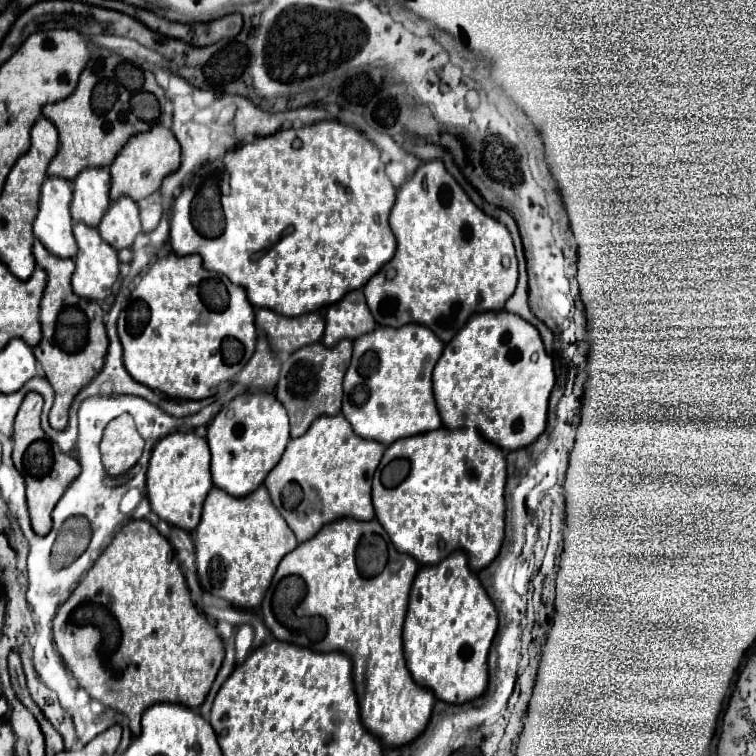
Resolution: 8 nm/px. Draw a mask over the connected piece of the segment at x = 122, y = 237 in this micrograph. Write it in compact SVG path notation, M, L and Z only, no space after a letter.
M125 195L111 201L111 205L109 205L107 213L103 215L97 229L99 229L101 237L117 251L131 247L135 237L141 233L137 203Z

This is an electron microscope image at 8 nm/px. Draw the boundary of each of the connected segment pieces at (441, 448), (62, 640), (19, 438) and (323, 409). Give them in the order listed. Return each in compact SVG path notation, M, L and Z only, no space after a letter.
M439 427L397 439L385 449L381 465L399 457L411 461L411 471L401 485L393 489L385 487L379 471L373 479L375 517L389 533L393 545L413 555L421 565L439 563L451 551L465 551L473 571L487 567L503 543L505 453L475 427Z
M131 519L131 521L127 521L119 529L119 533L111 541L111 545L107 545L107 549L99 555L99 559L95 561L95 565L85 573L85 579L81 579L81 583L71 593L71 597L59 607L59 611L57 611L55 619L53 619L53 635L55 635L55 647L57 647L57 651L61 653L63 661L71 669L71 673L77 677L79 685L93 699L99 699L103 705L125 713L129 717L129 721L131 721L133 735L139 735L141 733L141 715L153 703L161 703L161 701L165 701L165 703L181 703L185 707L197 709L205 701L205 695L209 693L209 689L211 689L211 685L215 681L215 675L217 675L217 671L221 667L221 661L225 657L223 639L219 637L215 625L191 601L189 587L185 583L185 577L181 573L181 567L179 567L179 561L177 561L177 555L175 555L171 543L149 521L143 521L143 519L141 521Z
M29 391L19 407L19 413L15 417L15 433L13 433L13 463L17 467L17 471L25 477L25 485L27 485L27 505L29 505L29 515L31 515L31 525L33 531L37 531L39 535L47 535L47 531L53 525L51 513L53 507L57 505L57 501L61 499L61 495L65 493L65 489L69 487L69 483L77 477L77 473L81 471L77 459L73 459L71 455L63 453L53 441L47 439L47 435L41 431L39 425L39 417L41 417L41 407L43 407L43 399L39 393Z
M341 339L335 347L325 347L321 341L305 345L291 355L283 357L279 383L275 387L277 399L285 405L291 421L291 437L303 435L319 415L341 413L343 397L343 375L351 359L351 341Z

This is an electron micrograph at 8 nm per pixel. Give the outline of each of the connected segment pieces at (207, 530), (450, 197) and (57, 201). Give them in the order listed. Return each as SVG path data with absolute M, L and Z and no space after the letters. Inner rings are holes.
M265 485L245 497L233 497L213 487L203 503L203 515L195 529L195 557L201 587L233 607L257 607L269 589L269 579L283 555L299 541L281 513L271 503Z
M441 159L421 161L417 171L397 189L389 225L397 239L395 257L363 285L363 295L379 325L401 327L405 323L421 323L433 329L435 335L447 343L465 325L471 313L503 309L505 301L515 291L517 259L509 229L501 221L483 213L467 197Z
M45 177L39 197L39 213L33 223L35 237L57 257L73 257L77 253L73 237L73 219L69 203L73 187L69 179Z

